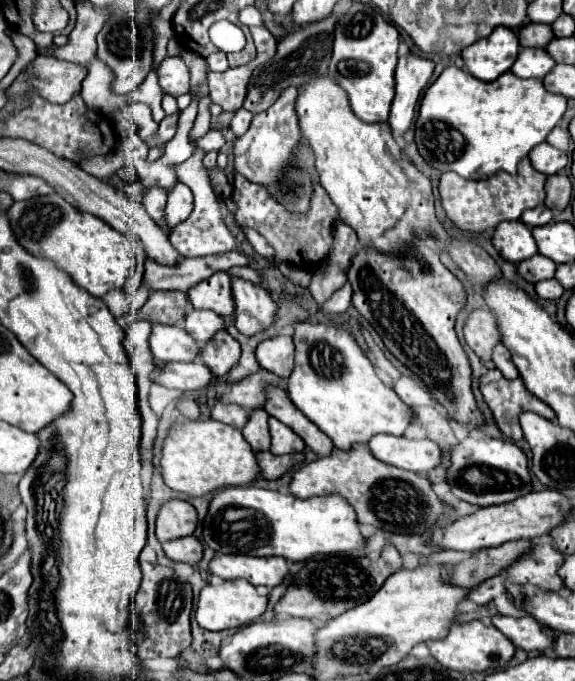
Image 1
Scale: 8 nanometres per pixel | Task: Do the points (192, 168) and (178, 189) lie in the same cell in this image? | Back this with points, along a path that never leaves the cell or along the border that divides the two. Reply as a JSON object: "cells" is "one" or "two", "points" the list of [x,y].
{"cells":"two","points":[[171,231],[180,222],[187,220],[194,208],[192,190],[186,184],[178,181]]}

